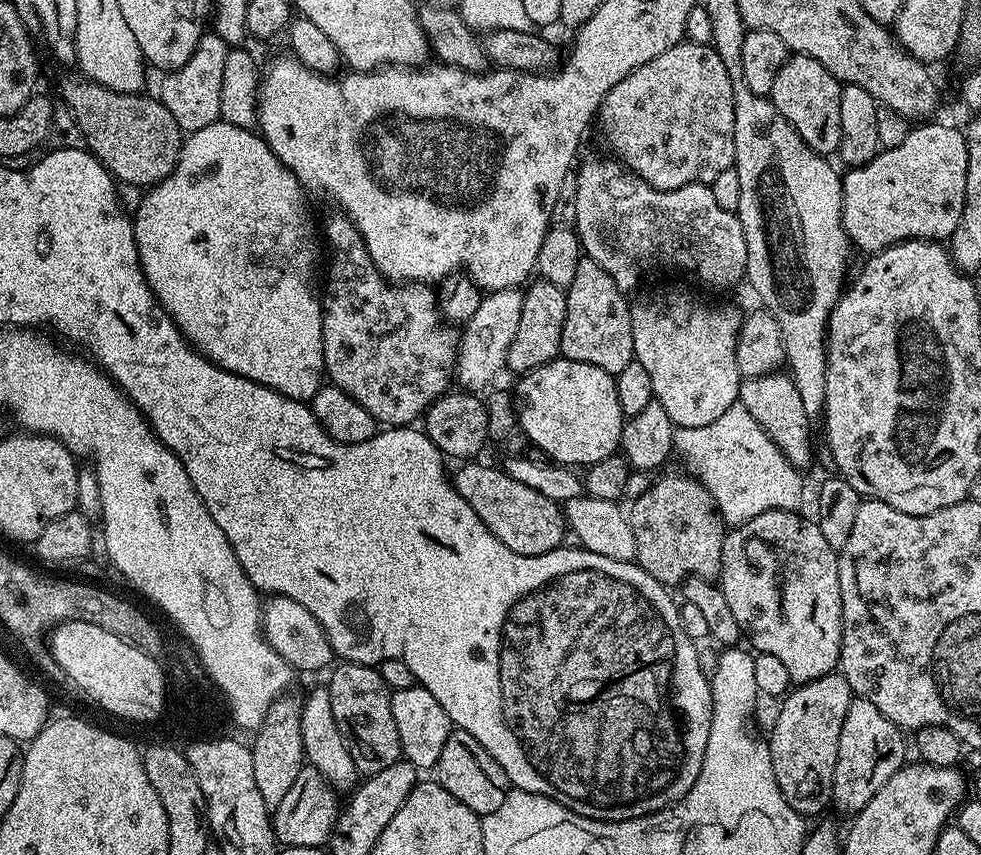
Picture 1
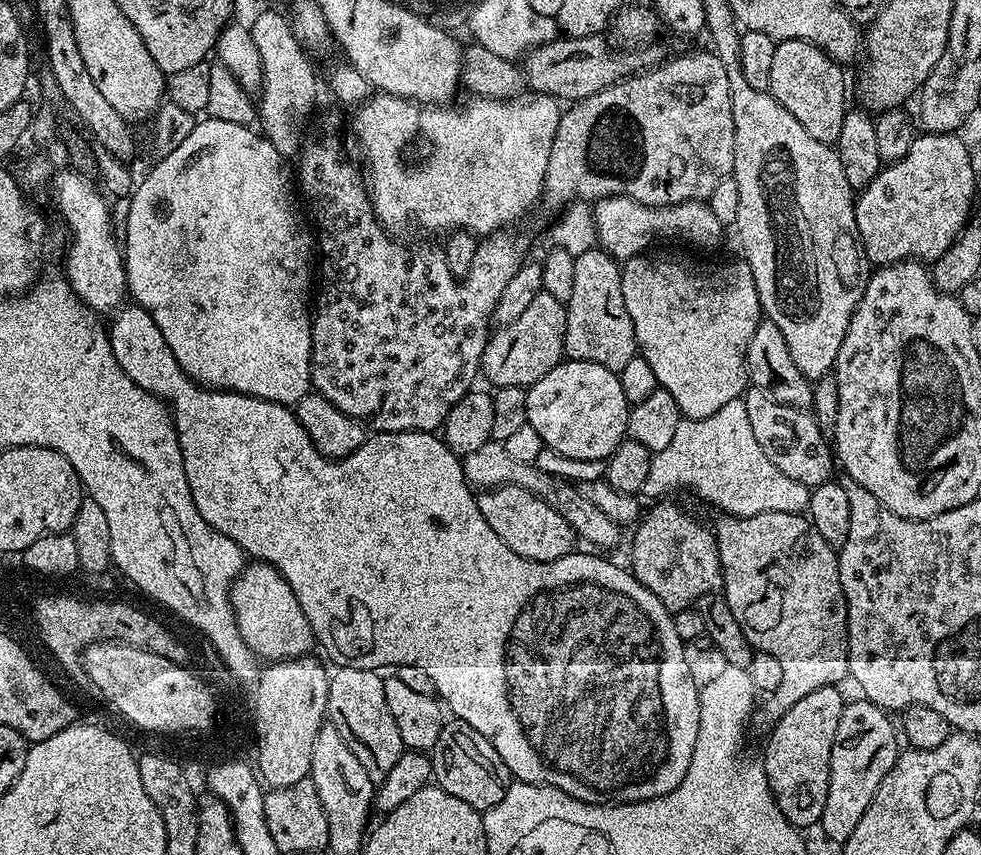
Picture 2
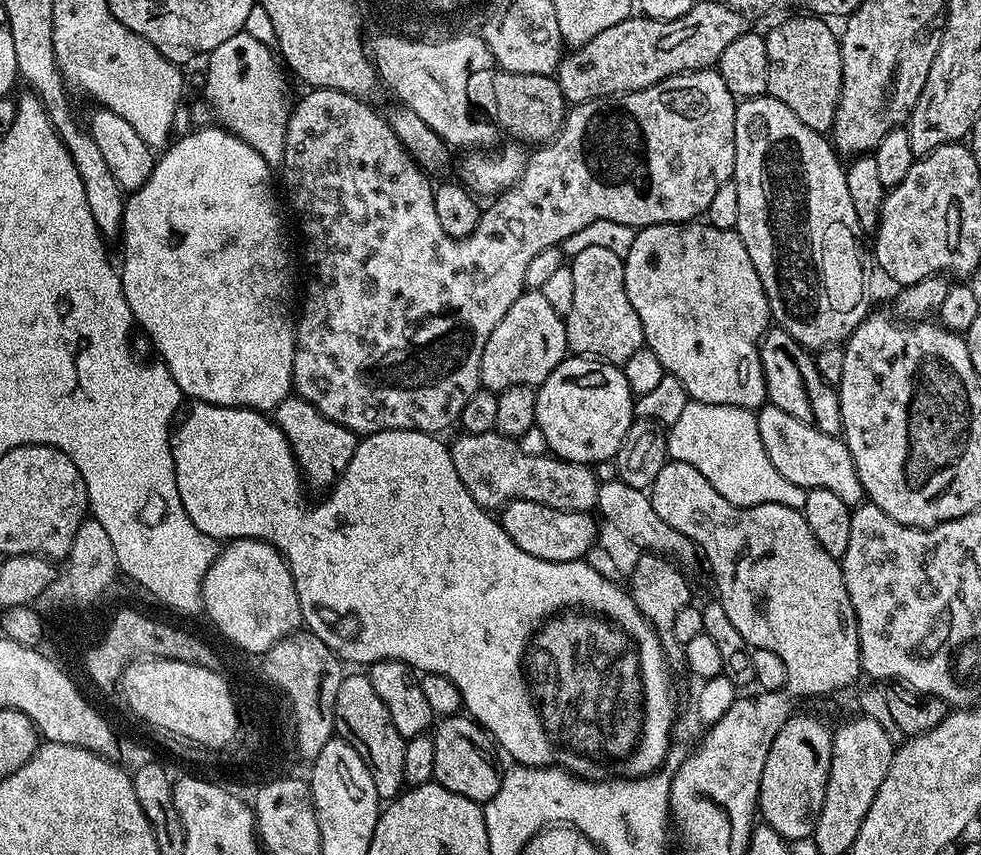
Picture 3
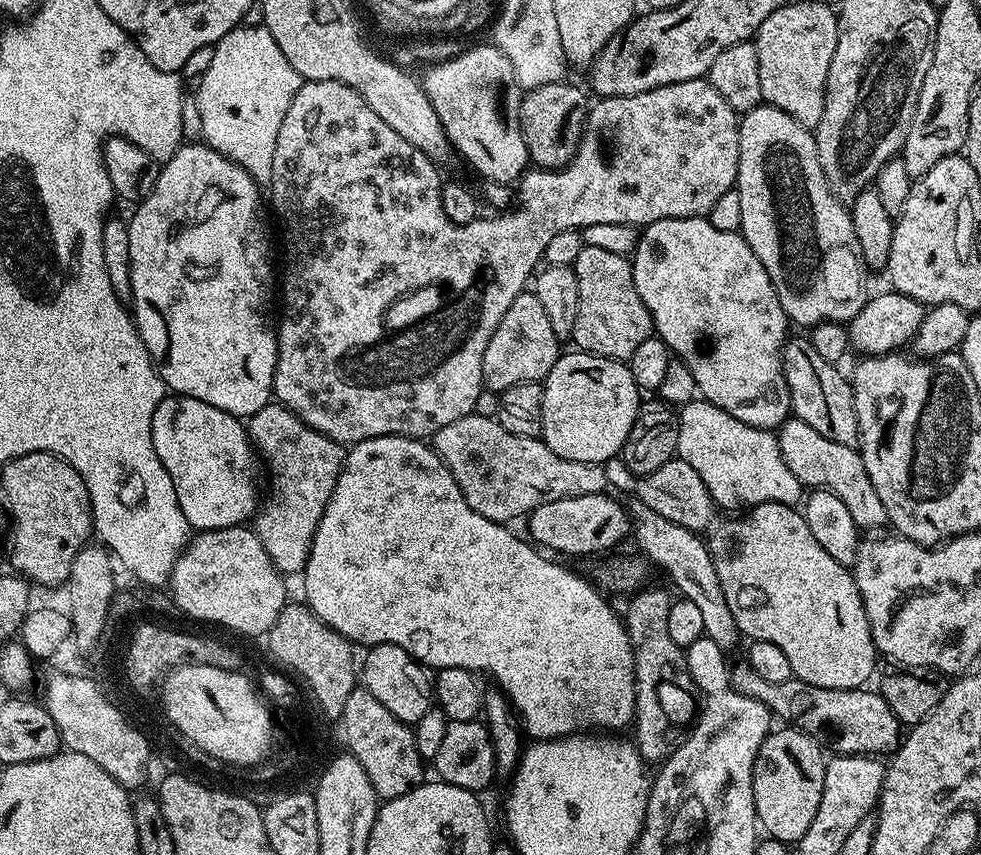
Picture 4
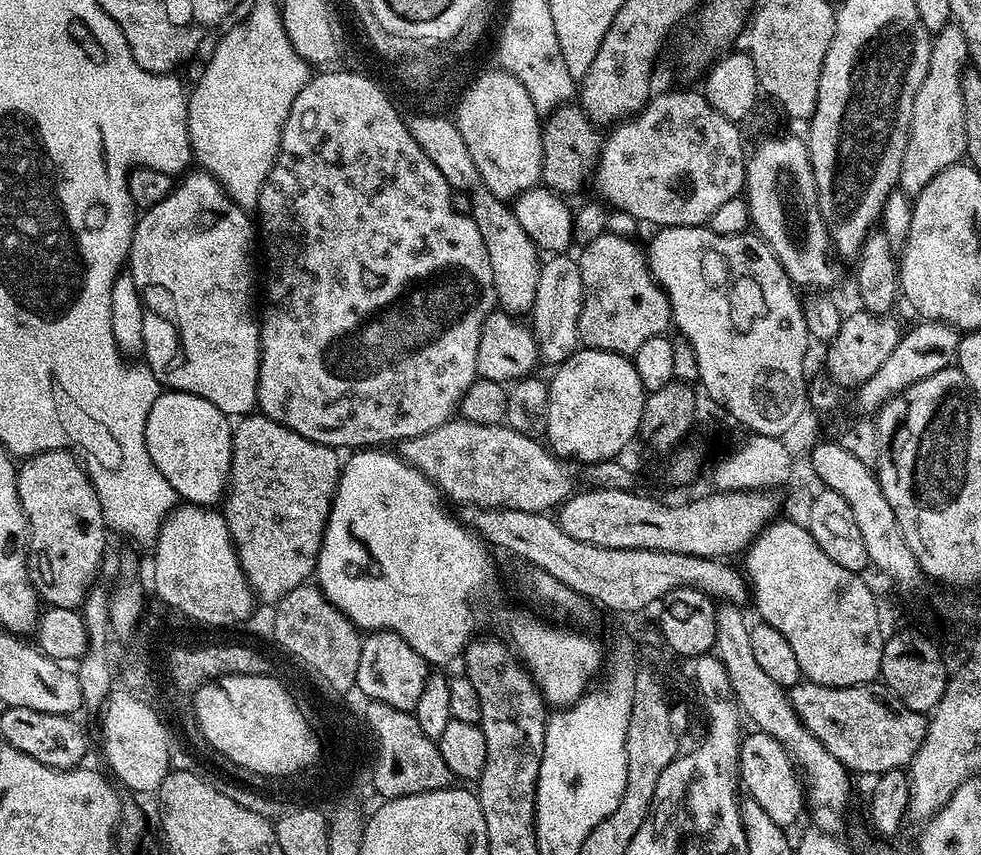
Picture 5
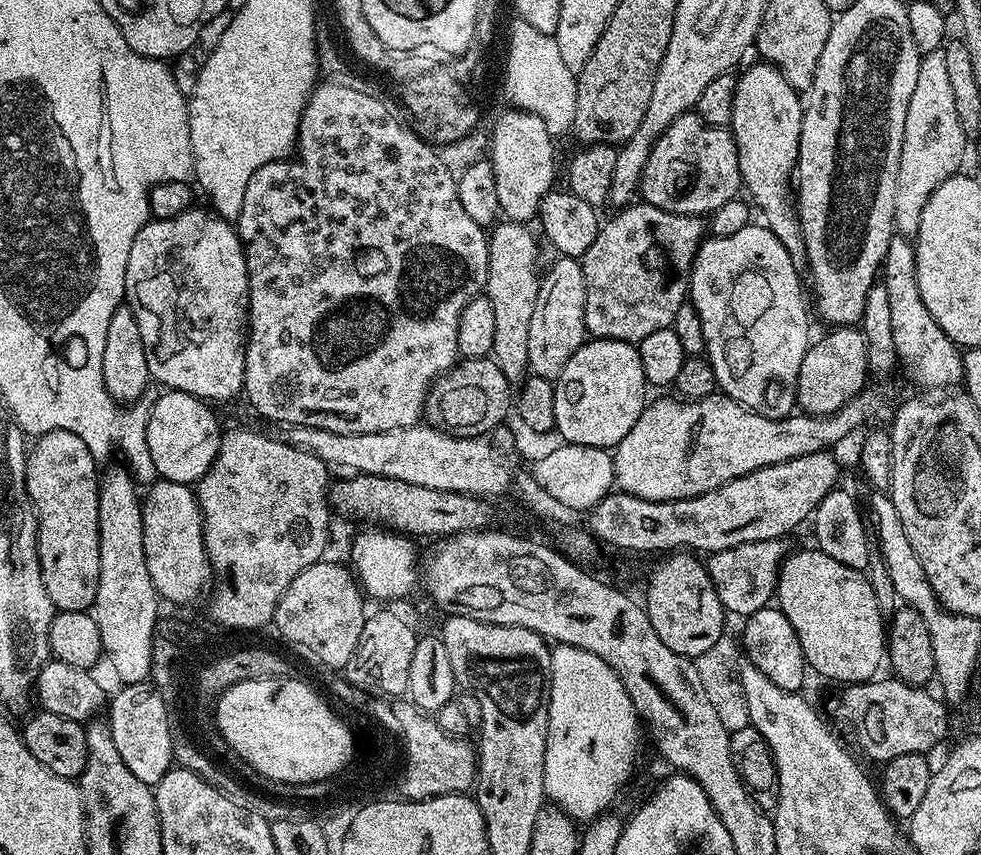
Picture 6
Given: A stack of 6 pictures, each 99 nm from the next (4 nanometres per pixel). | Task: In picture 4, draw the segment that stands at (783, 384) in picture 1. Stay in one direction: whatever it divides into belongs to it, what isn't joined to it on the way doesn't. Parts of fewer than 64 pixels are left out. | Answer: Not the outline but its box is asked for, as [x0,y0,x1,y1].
[778,418,888,530]

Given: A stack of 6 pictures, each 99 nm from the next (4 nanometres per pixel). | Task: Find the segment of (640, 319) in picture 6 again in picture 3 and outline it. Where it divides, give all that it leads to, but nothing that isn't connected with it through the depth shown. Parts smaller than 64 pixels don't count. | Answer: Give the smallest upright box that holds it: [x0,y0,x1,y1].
[566,244,645,366]

